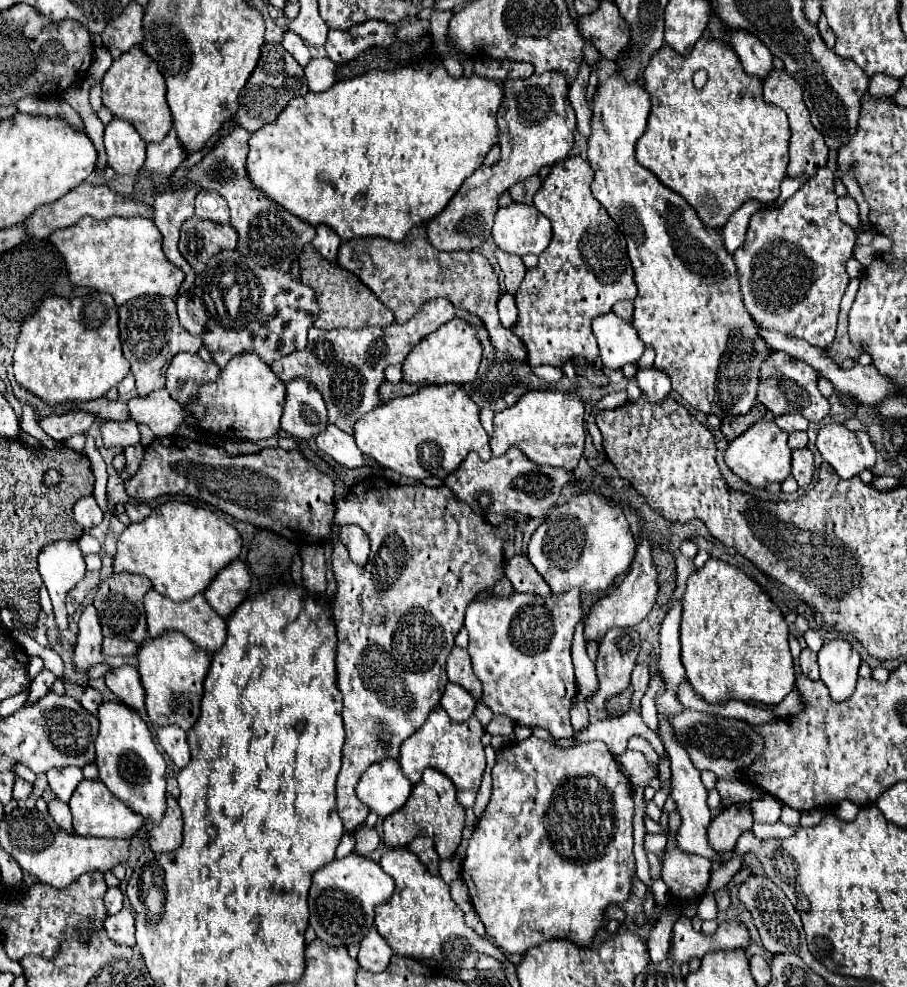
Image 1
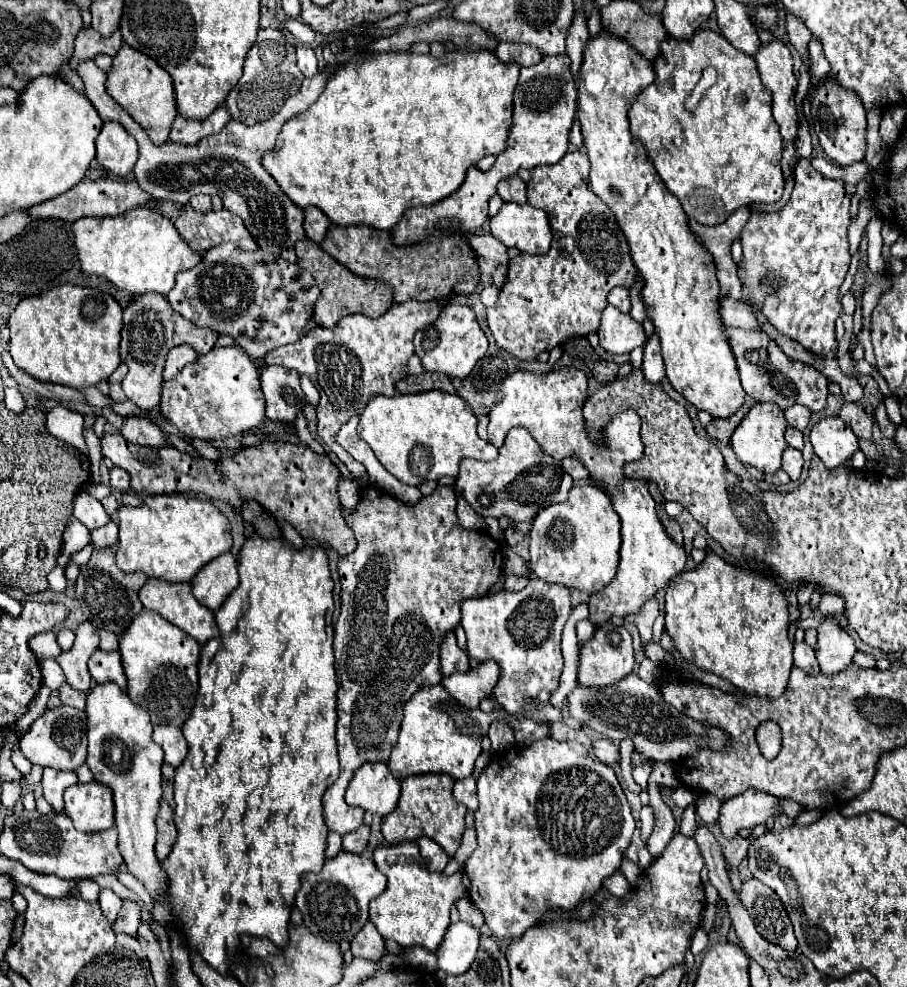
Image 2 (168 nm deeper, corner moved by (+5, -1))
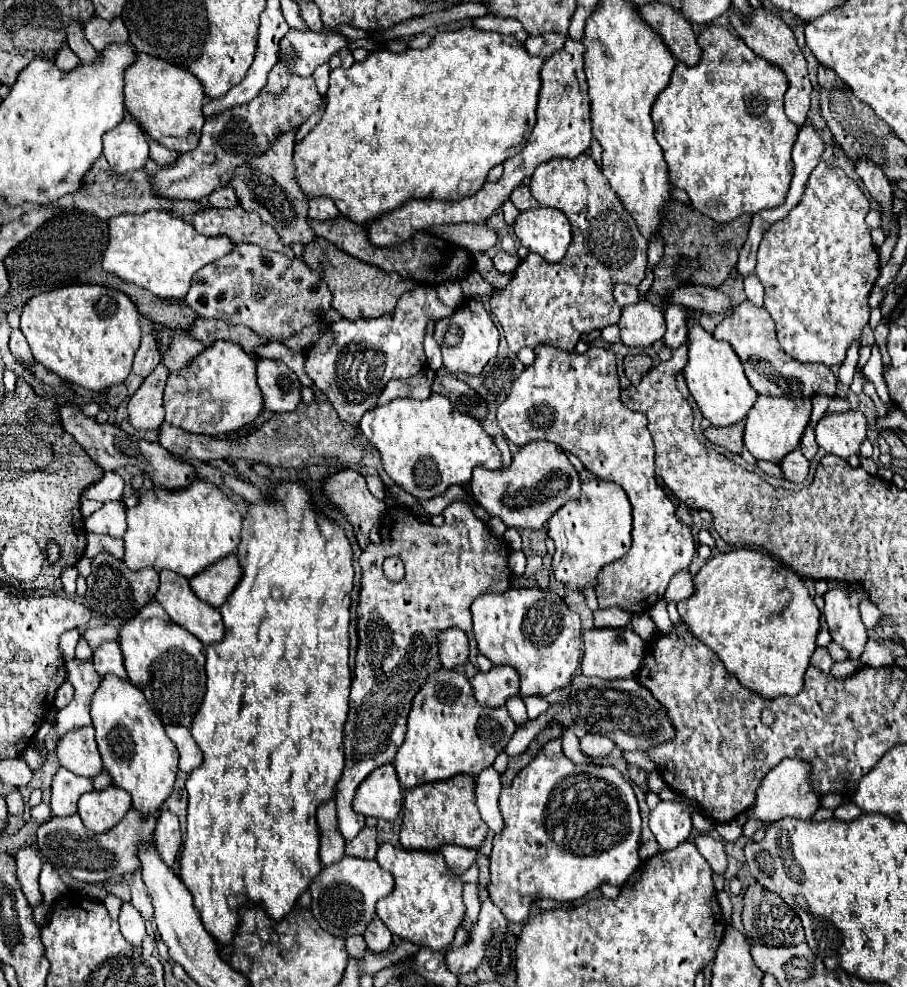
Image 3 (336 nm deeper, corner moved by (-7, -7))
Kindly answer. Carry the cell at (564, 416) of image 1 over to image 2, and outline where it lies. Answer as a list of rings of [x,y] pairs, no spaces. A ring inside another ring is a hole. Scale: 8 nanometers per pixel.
[[[563,367],[545,375],[517,371],[509,375],[497,399],[497,405],[489,411],[489,443],[497,449],[503,445],[503,439],[511,427],[525,427],[533,439],[547,451],[553,459],[561,461],[565,457],[579,457],[589,471],[589,475],[601,481],[613,501],[617,515],[621,517],[621,561],[617,577],[599,593],[589,597],[589,621],[599,627],[611,617],[629,617],[637,615],[645,605],[645,599],[655,597],[659,589],[665,589],[675,575],[685,567],[685,551],[679,549],[665,533],[659,523],[655,501],[649,495],[645,481],[631,481],[623,475],[623,465],[627,461],[639,459],[643,455],[643,443],[639,437],[641,419],[635,411],[619,413],[605,429],[605,439],[609,447],[593,445],[585,433],[583,423],[583,403],[587,397],[587,375],[573,367]]]

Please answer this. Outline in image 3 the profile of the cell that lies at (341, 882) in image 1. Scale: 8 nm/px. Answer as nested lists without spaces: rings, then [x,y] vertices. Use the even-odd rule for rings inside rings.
[[[345,855],[341,861],[323,867],[311,883],[311,911],[319,925],[335,937],[363,935],[375,915],[375,903],[393,891],[393,875],[379,867],[377,861]]]

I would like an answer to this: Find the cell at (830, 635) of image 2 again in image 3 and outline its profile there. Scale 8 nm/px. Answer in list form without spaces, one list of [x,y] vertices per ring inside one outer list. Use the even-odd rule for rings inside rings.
[[[833,587],[825,593],[825,619],[833,641],[849,651],[851,659],[859,659],[863,647],[867,643],[867,629],[859,615],[859,603],[869,599],[869,595],[861,589]]]

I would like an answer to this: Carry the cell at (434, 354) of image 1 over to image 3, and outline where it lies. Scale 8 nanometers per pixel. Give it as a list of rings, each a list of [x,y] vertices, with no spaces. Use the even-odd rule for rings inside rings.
[[[469,299],[463,305],[459,305],[453,313],[453,317],[441,319],[435,325],[435,341],[441,345],[443,351],[443,365],[449,373],[469,373],[479,375],[483,367],[497,355],[499,347],[499,331],[491,319],[491,315],[485,311],[483,303]]]

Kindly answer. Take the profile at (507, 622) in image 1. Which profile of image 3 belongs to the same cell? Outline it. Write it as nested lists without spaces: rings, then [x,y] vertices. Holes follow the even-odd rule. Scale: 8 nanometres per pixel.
[[[511,587],[505,593],[499,595],[481,595],[471,605],[473,613],[473,635],[477,639],[479,651],[491,661],[491,663],[503,663],[517,669],[521,675],[521,697],[539,695],[547,697],[553,691],[563,689],[569,685],[575,669],[581,661],[581,621],[579,615],[569,611],[563,599],[551,591],[541,591],[537,587],[525,589],[525,587]]]

